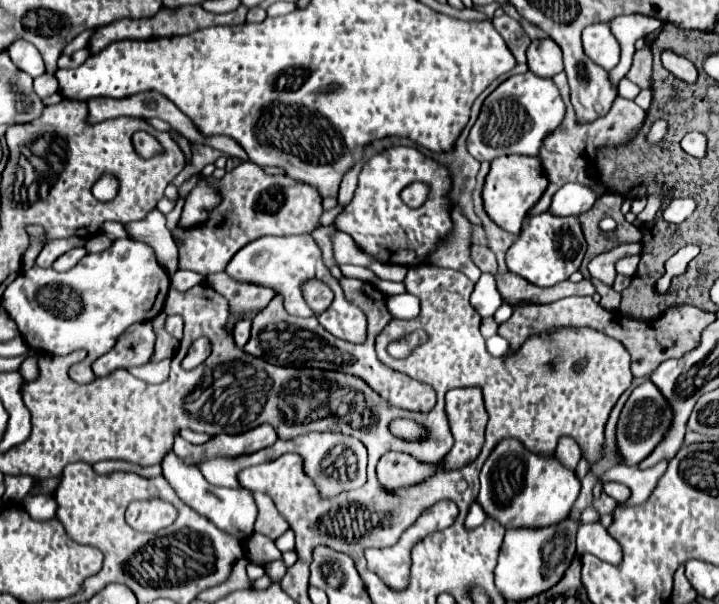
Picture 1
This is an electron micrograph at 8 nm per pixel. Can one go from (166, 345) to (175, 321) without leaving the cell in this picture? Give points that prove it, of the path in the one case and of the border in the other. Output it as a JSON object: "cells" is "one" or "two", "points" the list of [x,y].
{"cells":"two","points":[[168,315],[166,317],[164,325],[165,330],[171,336],[173,336],[173,338],[180,340]]}

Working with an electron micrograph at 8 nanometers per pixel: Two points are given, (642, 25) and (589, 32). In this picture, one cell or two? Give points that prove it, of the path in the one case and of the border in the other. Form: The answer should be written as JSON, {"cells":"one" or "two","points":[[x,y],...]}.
{"cells":"two","points":[[608,71],[616,68],[620,62],[620,44],[611,32],[610,23]]}

